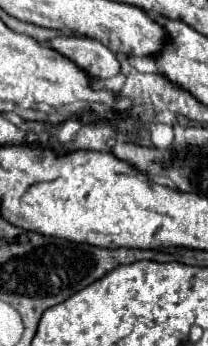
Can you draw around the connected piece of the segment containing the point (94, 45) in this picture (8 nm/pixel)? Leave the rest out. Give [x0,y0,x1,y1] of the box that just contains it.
[47,37,119,79]

